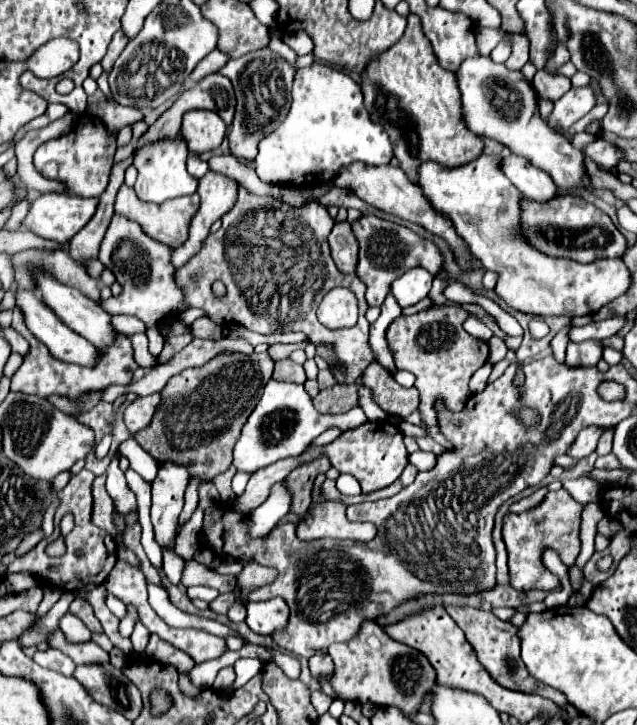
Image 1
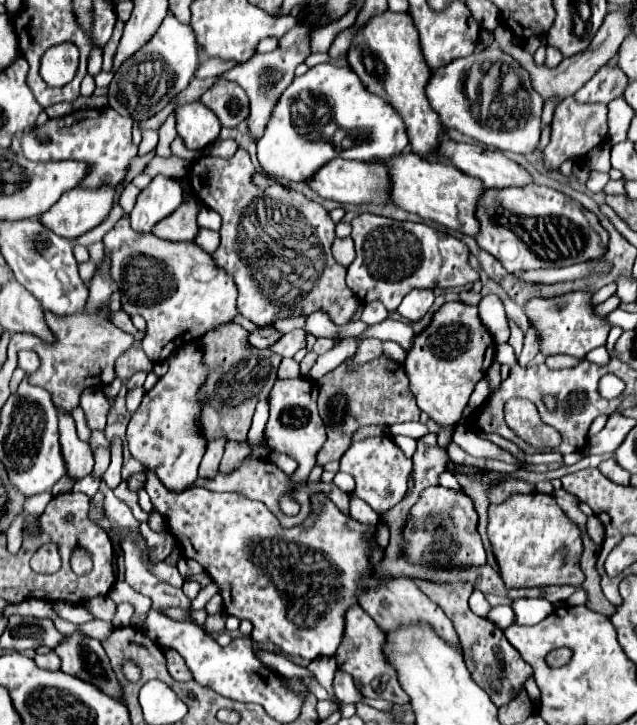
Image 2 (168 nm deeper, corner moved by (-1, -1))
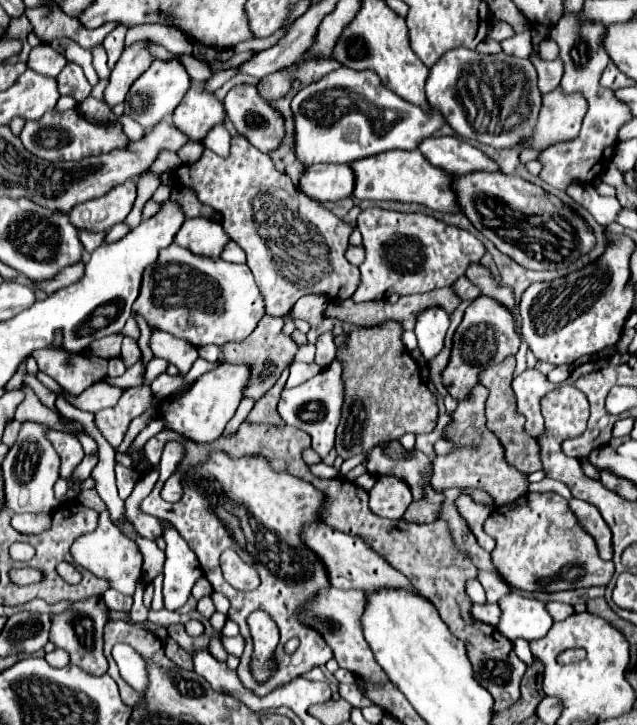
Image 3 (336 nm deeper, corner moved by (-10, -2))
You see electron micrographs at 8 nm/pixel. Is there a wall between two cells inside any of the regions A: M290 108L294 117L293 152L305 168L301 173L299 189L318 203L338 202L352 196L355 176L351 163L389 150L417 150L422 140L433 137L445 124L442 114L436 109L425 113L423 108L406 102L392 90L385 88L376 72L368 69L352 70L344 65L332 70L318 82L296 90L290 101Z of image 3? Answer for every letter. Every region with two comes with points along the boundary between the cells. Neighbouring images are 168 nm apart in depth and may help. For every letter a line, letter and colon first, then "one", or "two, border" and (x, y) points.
A: two, border (350, 164), (319, 162), (305, 169)

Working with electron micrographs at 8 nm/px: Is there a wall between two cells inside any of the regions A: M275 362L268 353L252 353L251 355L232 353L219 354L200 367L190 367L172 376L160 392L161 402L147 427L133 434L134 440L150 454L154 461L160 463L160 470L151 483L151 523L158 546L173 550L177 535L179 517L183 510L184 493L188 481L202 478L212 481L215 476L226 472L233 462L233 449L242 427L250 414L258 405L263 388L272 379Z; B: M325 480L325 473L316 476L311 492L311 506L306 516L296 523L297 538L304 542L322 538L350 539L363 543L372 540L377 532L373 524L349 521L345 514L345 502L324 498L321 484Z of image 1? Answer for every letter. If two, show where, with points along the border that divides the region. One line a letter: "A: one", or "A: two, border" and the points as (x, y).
A: two, border (160, 463), (164, 461), (178, 462), (186, 468), (191, 478)
B: one

